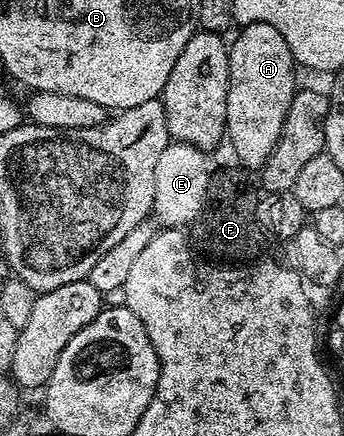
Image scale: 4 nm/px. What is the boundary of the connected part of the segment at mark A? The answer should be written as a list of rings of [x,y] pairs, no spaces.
[[[273,25],[244,26],[229,45],[229,90],[227,91],[227,139],[234,143],[240,164],[257,171],[265,165],[283,131],[287,107],[299,88],[298,70],[287,39]]]

